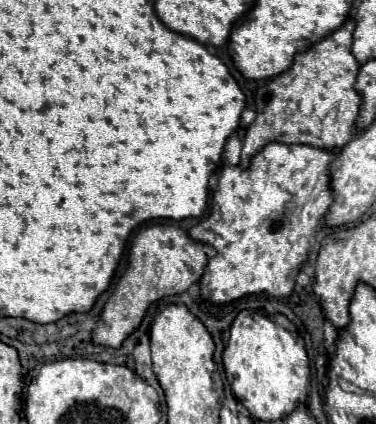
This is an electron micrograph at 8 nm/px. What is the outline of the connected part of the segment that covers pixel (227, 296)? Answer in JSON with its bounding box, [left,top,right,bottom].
[188,142,334,306]

